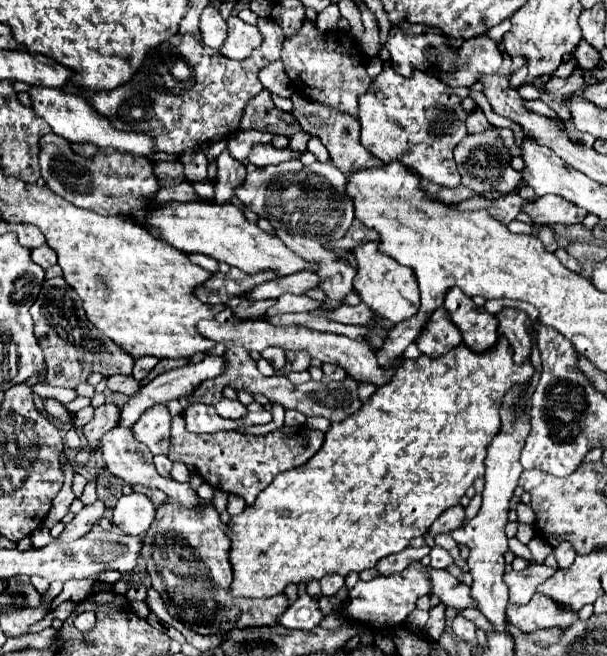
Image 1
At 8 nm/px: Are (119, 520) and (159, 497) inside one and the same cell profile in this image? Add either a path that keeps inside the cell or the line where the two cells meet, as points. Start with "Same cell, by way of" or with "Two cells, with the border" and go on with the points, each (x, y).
Two cells, with the border (134, 491), (138, 493), (143, 493), (145, 496), (148, 496), (153, 501), (153, 504), (156, 506), (156, 508)

